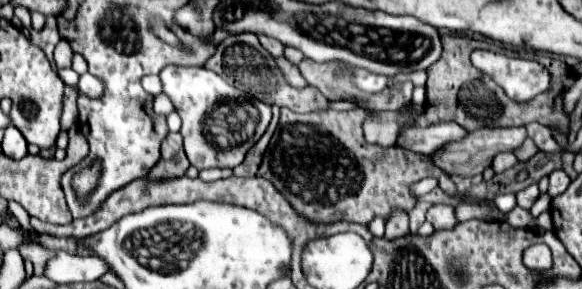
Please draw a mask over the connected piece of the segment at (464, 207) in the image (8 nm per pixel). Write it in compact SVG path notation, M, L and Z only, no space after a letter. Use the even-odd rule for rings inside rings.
M460 203L458 207L456 207L456 219L462 223L462 221L470 221L470 219L490 219L490 217L494 217L494 219L502 219L504 215L500 215L500 211L494 207L494 205L490 205L490 207L486 207L486 205L470 205L470 203Z

